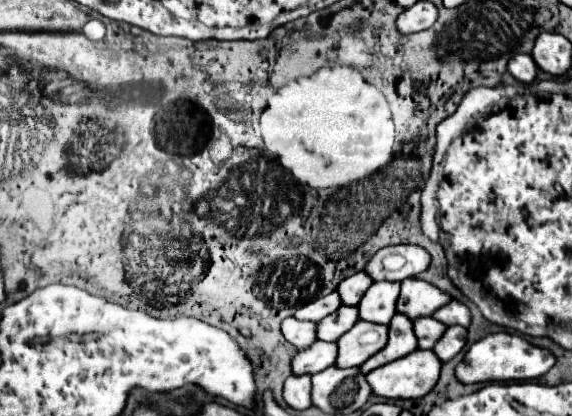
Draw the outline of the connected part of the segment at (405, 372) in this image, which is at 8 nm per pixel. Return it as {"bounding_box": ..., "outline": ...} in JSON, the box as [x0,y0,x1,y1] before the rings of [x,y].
{"bounding_box":[365,350,441,400],"outline":[[[415,350],[409,356],[403,356],[391,364],[385,364],[369,372],[365,378],[375,396],[389,398],[389,400],[417,400],[423,398],[437,384],[439,370],[441,370],[441,362],[431,350]]]}

